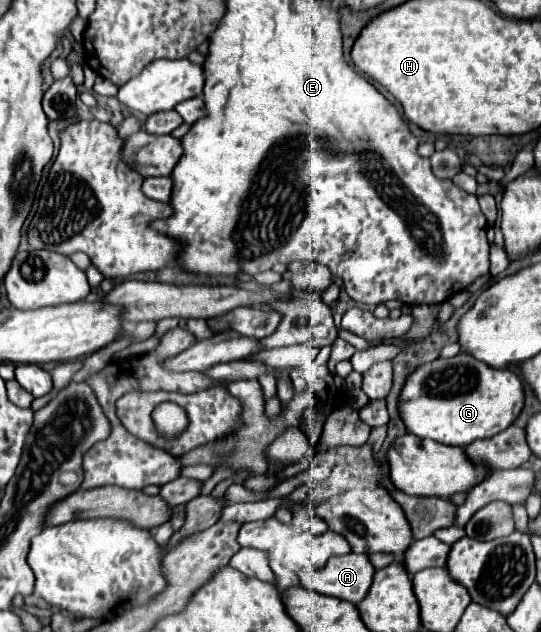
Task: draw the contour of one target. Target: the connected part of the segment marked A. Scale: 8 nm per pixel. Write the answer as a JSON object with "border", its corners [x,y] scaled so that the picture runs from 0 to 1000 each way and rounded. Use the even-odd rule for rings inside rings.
{"border":[[[630,878],[612,881],[601,897],[553,907],[560,926],[582,932],[586,938],[623,945],[634,951],[660,954],[678,941],[678,932],[689,919],[689,894],[682,891],[678,878]]]}

